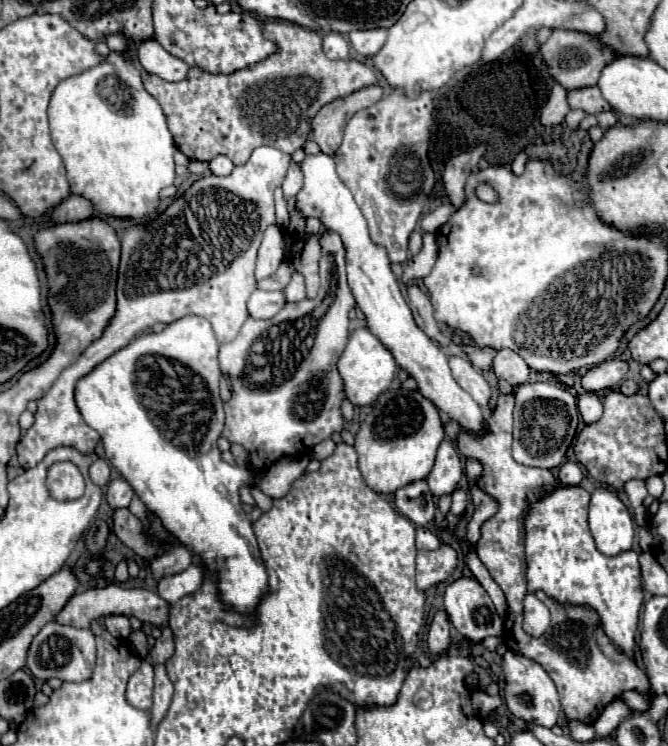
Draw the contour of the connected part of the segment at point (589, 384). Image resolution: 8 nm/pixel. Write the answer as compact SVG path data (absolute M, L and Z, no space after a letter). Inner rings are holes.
M611 359L605 361L601 365L597 365L595 369L587 371L581 379L583 389L585 391L603 391L603 389L611 389L615 385L619 385L625 375L629 371L629 363L621 361L621 359Z

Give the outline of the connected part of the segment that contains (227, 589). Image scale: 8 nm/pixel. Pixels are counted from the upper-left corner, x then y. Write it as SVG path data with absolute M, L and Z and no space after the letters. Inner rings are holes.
M183 317L183 319L177 319L173 323L169 323L161 333L141 333L137 335L129 345L125 345L121 351L115 351L109 359L101 361L97 367L93 367L93 371L89 371L89 375L83 375L79 381L77 381L77 387L75 387L75 403L79 407L79 413L83 417L83 421L95 429L99 435L101 435L101 441L103 441L103 449L105 449L105 457L109 459L109 463L129 481L129 485L135 489L135 493L139 495L139 499L145 503L145 507L149 511L153 511L155 515L161 517L161 521L165 523L165 527L187 547L191 547L195 553L199 553L203 557L203 563L207 567L209 573L215 573L219 577L219 591L221 591L221 599L225 603L229 603L233 609L241 611L241 613L251 613L255 611L257 603L259 603L259 597L267 591L267 571L265 571L265 565L259 557L259 547L257 547L257 541L255 541L255 535L251 531L251 521L247 519L247 515L243 513L241 509L241 501L239 501L239 493L237 489L243 485L243 483L251 483L251 477L247 473L245 467L233 467L229 463L225 463L221 459L221 451L217 447L217 439L223 431L223 421L225 421L225 415L223 415L223 401L219 397L219 377L221 377L221 371L219 371L219 363L217 363L217 351L219 351L219 343L215 341L215 335L213 335L213 329L211 329L211 323L207 319L201 319L201 317ZM175 425L179 425L179 431L187 431L187 433L193 433L193 451L185 449L185 447L177 447L173 445L173 441L169 439L169 433L165 429L175 429Z

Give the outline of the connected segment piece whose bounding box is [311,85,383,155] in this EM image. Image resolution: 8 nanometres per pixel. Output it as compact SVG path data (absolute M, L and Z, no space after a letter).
M379 85L363 87L361 91L355 91L353 95L335 99L333 103L327 103L321 107L321 111L313 117L313 137L323 153L335 155L335 151L341 145L343 129L349 117L373 103L377 103L383 97L383 89Z

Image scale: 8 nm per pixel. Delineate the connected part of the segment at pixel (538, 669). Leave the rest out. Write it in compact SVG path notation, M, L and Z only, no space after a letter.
M507 651L503 657L503 671L505 671L505 681L507 681L505 703L507 703L509 711L527 723L537 723L541 727L553 729L553 725L557 723L557 719L561 715L561 705L559 705L559 695L557 695L555 683L543 671L543 667L527 657Z

